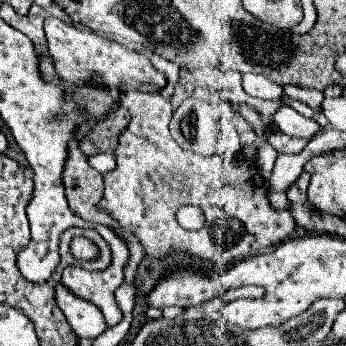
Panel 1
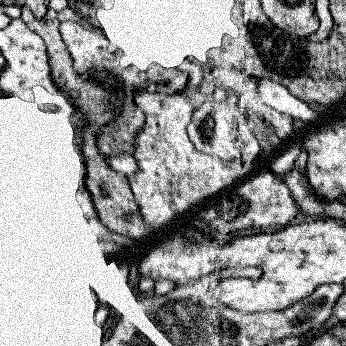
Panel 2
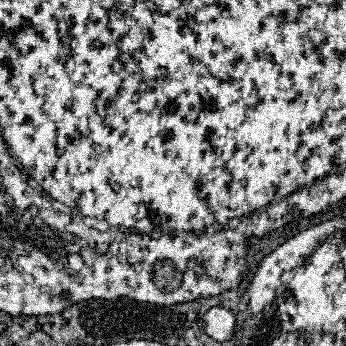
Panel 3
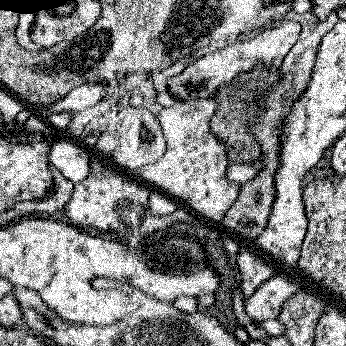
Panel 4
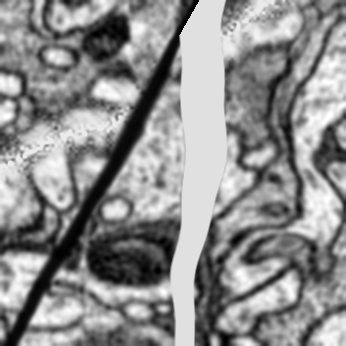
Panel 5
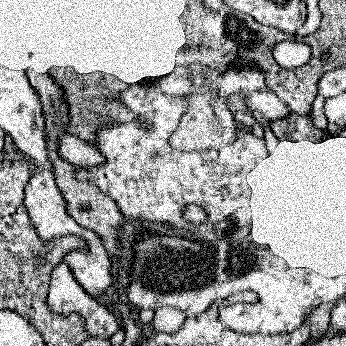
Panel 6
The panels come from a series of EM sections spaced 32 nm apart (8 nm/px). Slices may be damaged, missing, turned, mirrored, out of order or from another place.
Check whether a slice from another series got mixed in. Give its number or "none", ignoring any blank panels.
3

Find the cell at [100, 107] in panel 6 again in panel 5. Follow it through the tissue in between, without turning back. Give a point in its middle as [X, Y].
[250, 89]

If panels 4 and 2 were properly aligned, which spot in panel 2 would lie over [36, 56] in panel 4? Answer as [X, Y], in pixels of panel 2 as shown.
[314, 48]

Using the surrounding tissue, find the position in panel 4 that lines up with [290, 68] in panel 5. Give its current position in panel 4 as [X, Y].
[288, 79]

